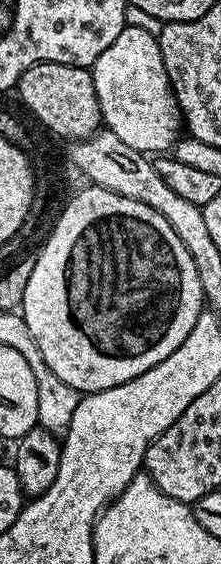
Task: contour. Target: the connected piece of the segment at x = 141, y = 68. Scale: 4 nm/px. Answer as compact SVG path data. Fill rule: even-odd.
M127 25L115 42L101 51L101 59L97 59L90 71L99 99L102 124L117 135L121 143L133 147L138 153L163 155L179 140L179 104L171 80L167 78L156 34Z

